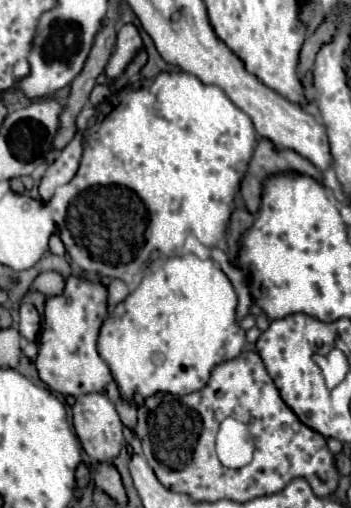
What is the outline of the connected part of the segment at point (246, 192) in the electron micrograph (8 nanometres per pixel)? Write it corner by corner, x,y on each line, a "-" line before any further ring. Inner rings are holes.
259,138
257,142
257,150
253,152
253,158
249,162
247,174
241,180
241,196
245,200
245,206
251,214
255,214
259,210
259,202
261,202
261,184
267,176
277,174
277,172
287,172
287,170
297,170
301,174
313,176
321,180
319,170
305,160
303,156
291,152
291,150
281,150
275,144
271,144
271,140
267,138

